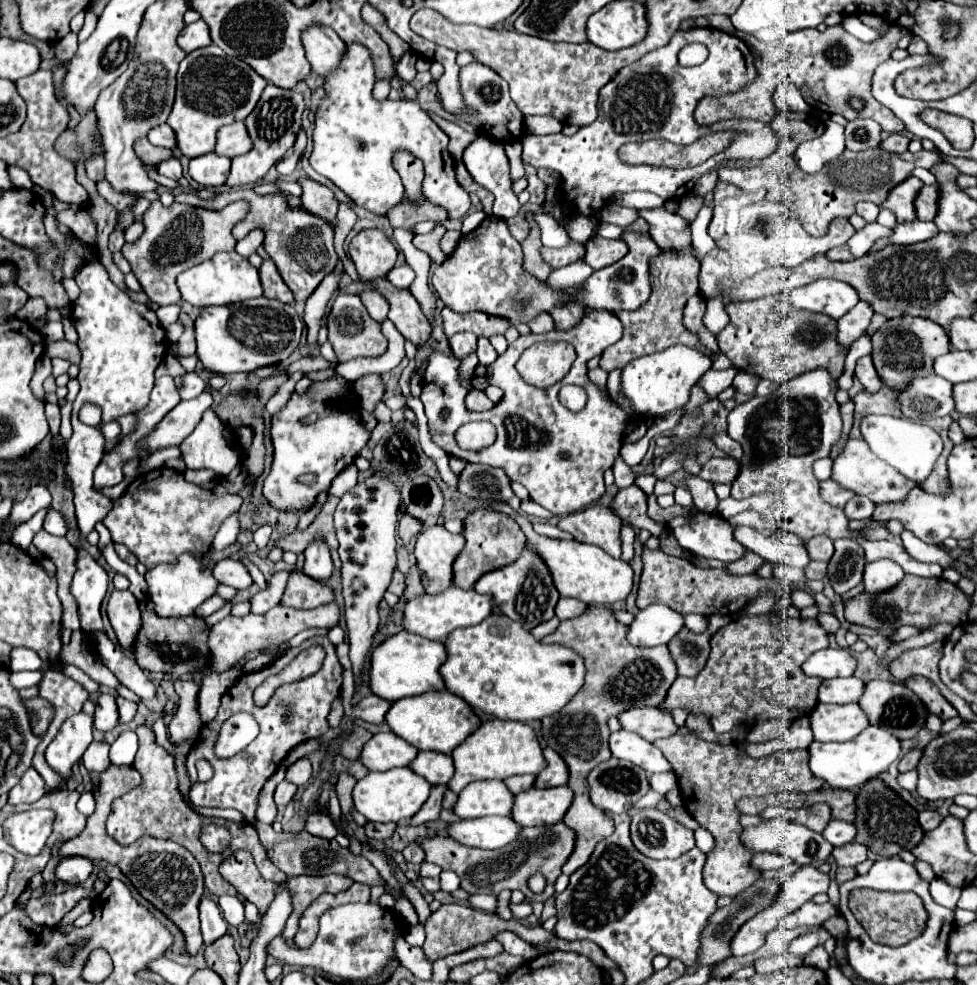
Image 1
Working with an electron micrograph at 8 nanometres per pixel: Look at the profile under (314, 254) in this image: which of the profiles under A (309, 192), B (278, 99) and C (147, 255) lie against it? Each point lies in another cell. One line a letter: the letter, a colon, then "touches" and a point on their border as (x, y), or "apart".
A: touches (316, 217)
B: touches (242, 186)
C: touches (227, 205)

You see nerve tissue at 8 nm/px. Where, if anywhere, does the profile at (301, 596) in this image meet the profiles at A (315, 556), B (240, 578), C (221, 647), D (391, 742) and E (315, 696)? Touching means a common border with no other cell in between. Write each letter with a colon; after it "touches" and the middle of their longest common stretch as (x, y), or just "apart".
A: touches (312, 577)
B: apart
C: touches (305, 609)
D: apart
E: apart

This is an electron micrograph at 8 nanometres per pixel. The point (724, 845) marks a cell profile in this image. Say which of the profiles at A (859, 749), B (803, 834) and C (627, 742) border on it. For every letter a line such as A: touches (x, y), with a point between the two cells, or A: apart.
A: touches (812, 771)
B: touches (743, 842)
C: touches (664, 755)

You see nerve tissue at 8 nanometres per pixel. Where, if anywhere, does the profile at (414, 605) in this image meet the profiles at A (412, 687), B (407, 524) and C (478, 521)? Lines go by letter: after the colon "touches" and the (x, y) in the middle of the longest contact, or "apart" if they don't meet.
A: touches (421, 635)
B: apart
C: touches (462, 587)

